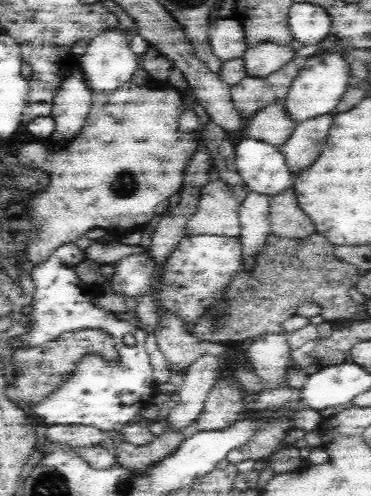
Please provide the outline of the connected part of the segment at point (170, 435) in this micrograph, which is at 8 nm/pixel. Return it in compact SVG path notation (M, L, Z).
M194 424L188 426L190 432L174 432L174 430L166 430L164 434L160 434L158 438L154 438L150 444L146 446L134 446L128 442L104 442L102 446L114 452L116 458L116 466L126 466L130 470L138 470L144 472L146 468L150 468L154 462L162 460L164 456L168 456L170 452L174 452L180 442L192 434Z

